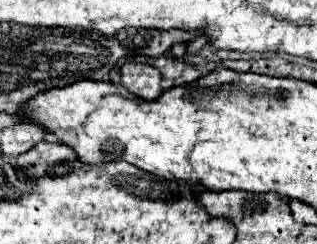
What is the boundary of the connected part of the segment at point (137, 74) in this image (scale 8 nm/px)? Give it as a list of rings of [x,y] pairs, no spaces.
[[[129,61],[121,67],[121,83],[127,91],[147,101],[155,101],[163,93],[159,69],[139,61]]]

